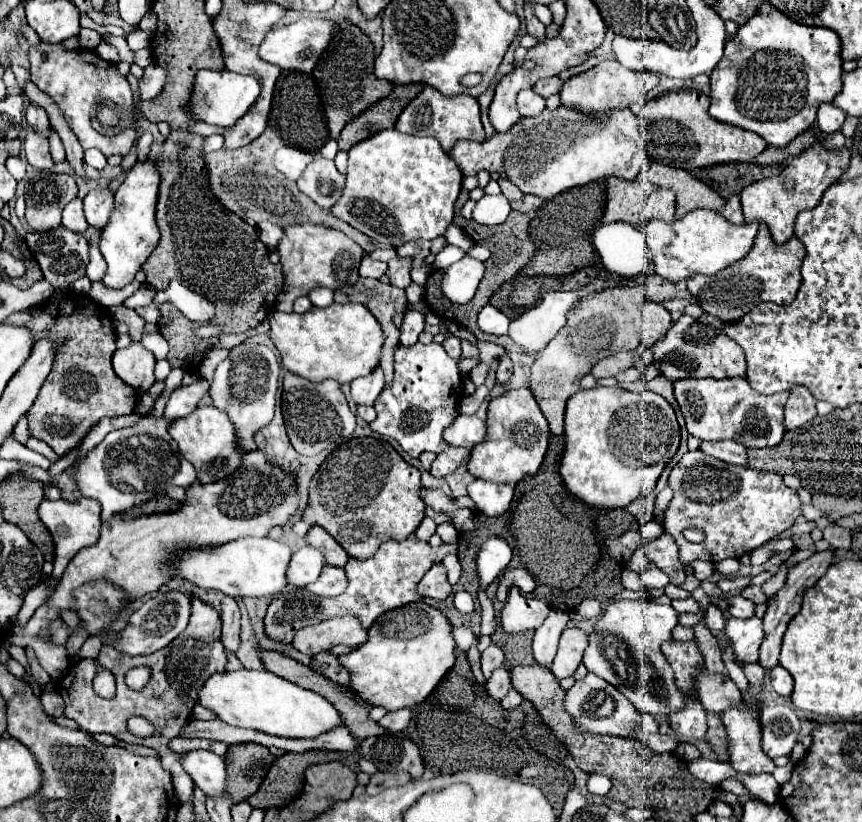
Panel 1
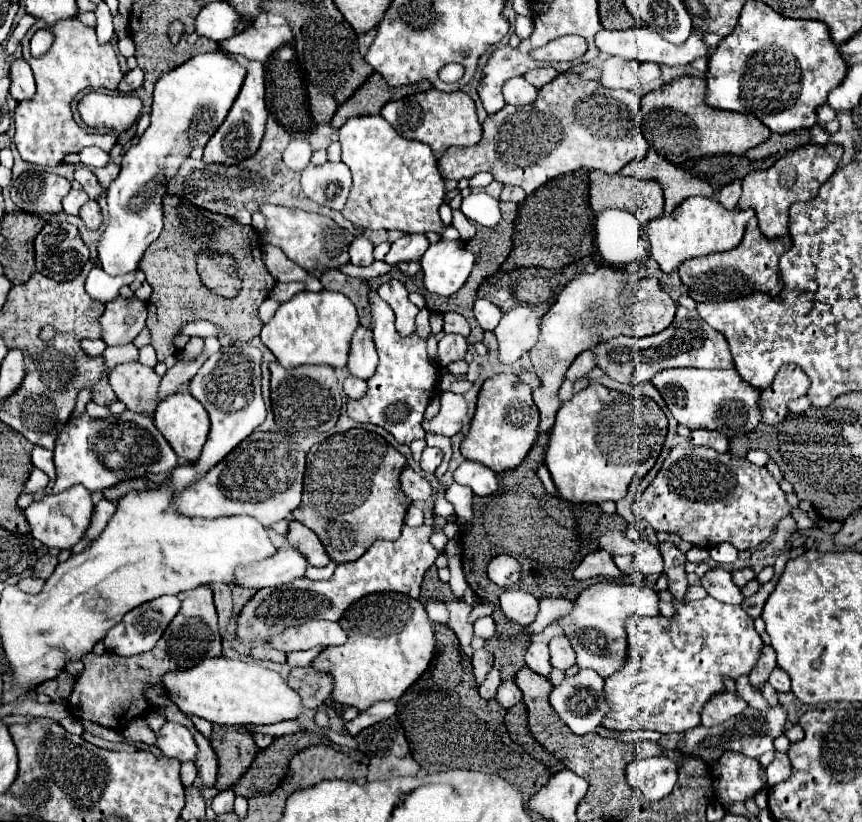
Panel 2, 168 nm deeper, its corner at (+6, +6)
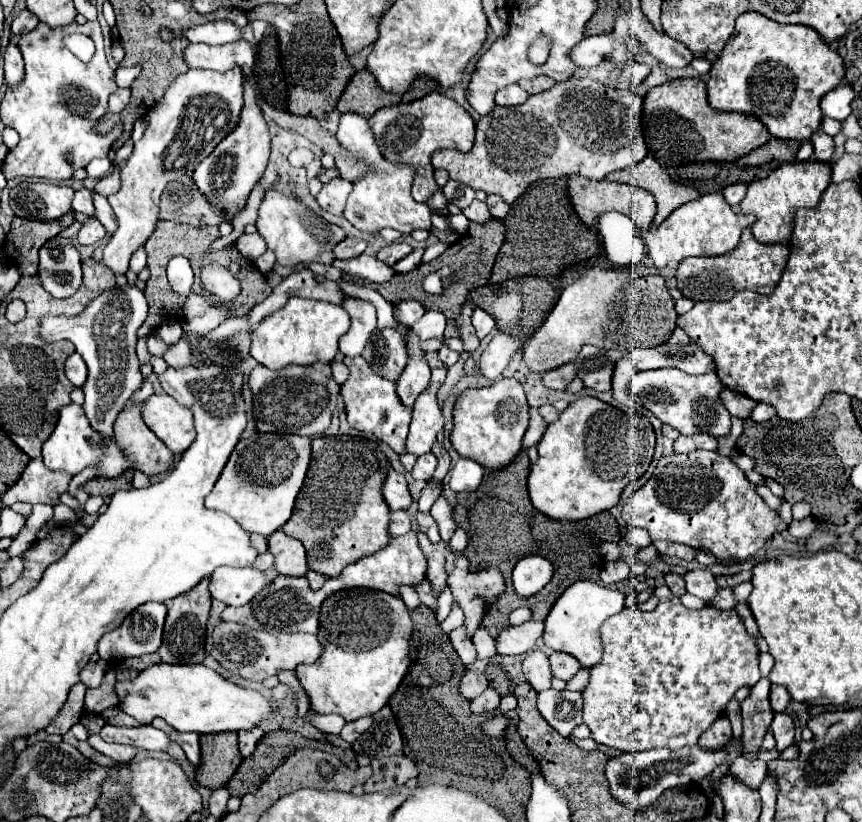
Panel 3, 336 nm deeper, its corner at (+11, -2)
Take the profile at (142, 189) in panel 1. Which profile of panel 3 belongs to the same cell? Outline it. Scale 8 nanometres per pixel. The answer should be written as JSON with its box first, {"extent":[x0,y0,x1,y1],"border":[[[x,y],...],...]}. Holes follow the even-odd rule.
{"extent":[103,68,243,274],"border":[[[241,68],[227,72],[187,70],[175,78],[163,98],[161,104],[151,108],[149,126],[121,170],[121,190],[109,196],[119,228],[103,250],[103,262],[113,272],[125,274],[131,254],[153,234],[159,214],[159,196],[165,184],[187,172],[189,164],[193,164],[195,170],[195,166],[207,158],[233,128],[237,128],[243,108],[243,72]]]}

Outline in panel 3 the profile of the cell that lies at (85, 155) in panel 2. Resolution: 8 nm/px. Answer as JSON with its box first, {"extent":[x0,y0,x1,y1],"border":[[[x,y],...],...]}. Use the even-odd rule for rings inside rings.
{"extent":[85,158,111,180],"border":[[[95,158],[95,160],[91,160],[91,162],[87,164],[85,170],[87,170],[87,174],[89,174],[91,178],[99,180],[99,178],[103,178],[103,176],[109,174],[109,170],[111,170],[111,160],[109,160],[109,158]]]}

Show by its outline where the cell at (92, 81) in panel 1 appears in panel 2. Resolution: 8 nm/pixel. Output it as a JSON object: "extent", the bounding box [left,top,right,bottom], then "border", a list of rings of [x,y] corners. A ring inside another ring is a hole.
{"extent":[14,18,124,166],"border":[[[78,18],[58,20],[58,24],[52,26],[44,24],[42,20],[36,20],[36,24],[22,40],[22,52],[24,60],[34,72],[38,88],[32,100],[20,102],[14,110],[14,142],[22,160],[42,166],[56,166],[62,162],[64,154],[80,152],[86,146],[98,146],[104,152],[110,152],[116,144],[116,134],[94,134],[82,130],[72,118],[70,104],[78,92],[84,92],[88,88],[118,88],[124,74],[118,66],[118,58],[112,44],[98,44],[94,28],[84,26]],[[40,28],[46,28],[54,34],[54,44],[44,56],[32,58],[28,44],[32,34]]]}

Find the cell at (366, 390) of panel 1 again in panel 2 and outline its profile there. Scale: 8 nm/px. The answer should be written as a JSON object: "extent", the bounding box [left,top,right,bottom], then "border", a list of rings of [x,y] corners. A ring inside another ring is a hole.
{"extent":[348,326,378,380],"border":[[[360,326],[352,338],[352,350],[348,360],[348,372],[356,378],[370,380],[378,366],[378,354],[372,342],[372,330]]]}

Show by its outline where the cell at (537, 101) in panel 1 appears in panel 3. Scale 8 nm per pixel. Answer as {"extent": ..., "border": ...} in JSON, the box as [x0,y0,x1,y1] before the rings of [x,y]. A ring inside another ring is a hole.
{"extent":[495,84,529,106],"border":[[[511,84],[511,86],[505,86],[505,88],[497,90],[495,104],[499,104],[499,106],[517,106],[517,104],[525,102],[527,98],[529,98],[529,94],[519,84]]]}

